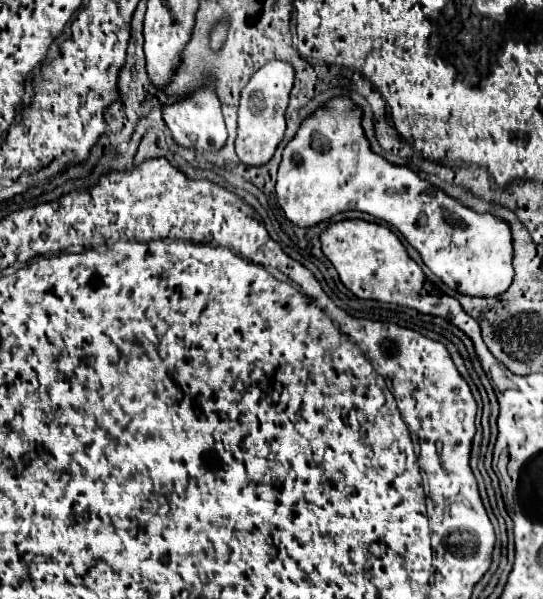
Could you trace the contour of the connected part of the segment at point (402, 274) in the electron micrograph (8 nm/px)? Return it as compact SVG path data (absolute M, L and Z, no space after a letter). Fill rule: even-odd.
M343 220L331 224L321 234L321 244L323 244L323 254L331 260L331 264L339 272L341 282L355 296L365 300L385 302L385 304L399 304L419 310L423 314L455 320L455 326L465 334L469 334L469 338L473 340L475 352L483 369L489 371L491 363L497 362L483 342L479 324L461 308L461 304L455 298L447 294L431 292L431 282L427 282L423 270L409 258L399 238L387 226L365 220Z

